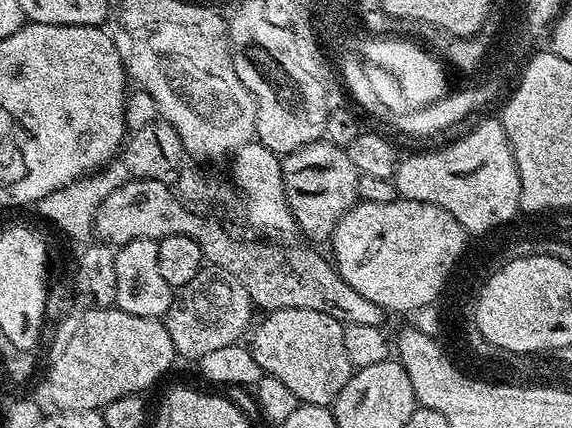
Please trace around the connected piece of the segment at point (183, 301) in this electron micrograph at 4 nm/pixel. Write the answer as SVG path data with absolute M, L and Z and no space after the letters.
M203 267L188 283L174 289L174 298L164 318L168 335L172 335L175 354L186 361L201 362L204 355L219 347L241 342L242 332L249 330L250 296L234 276L223 269Z

